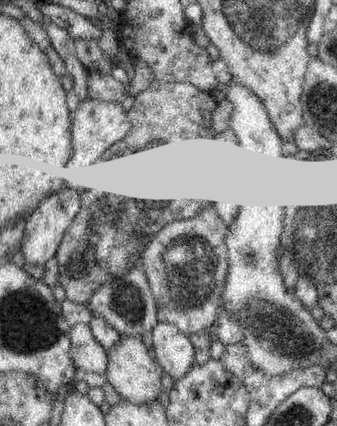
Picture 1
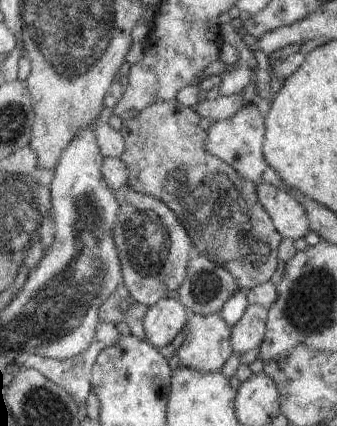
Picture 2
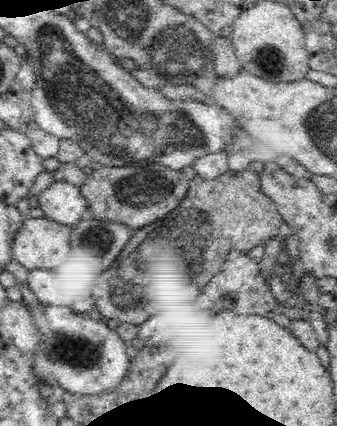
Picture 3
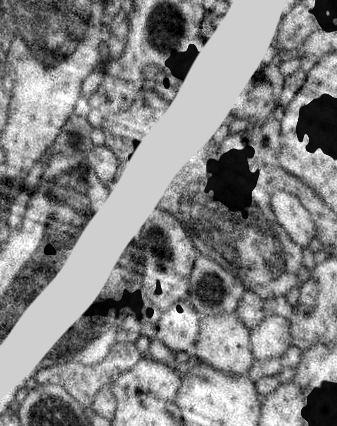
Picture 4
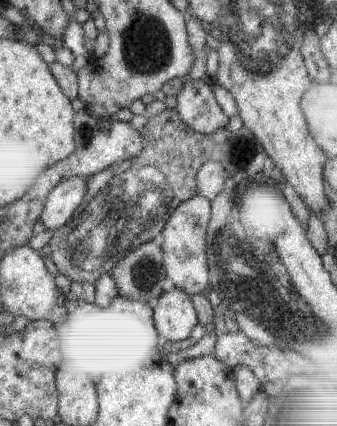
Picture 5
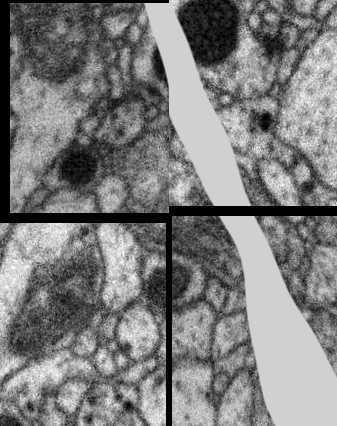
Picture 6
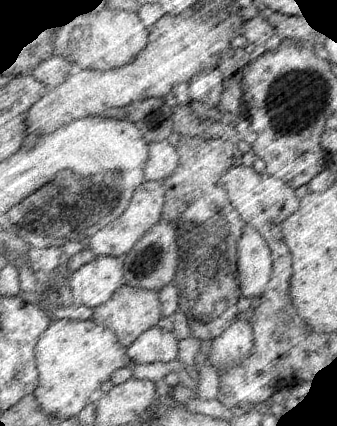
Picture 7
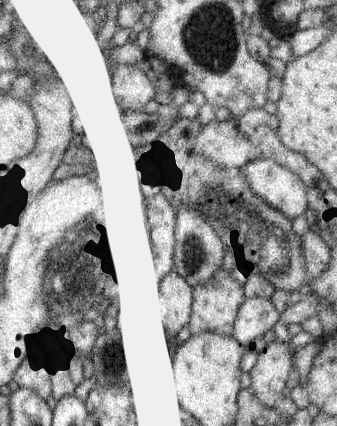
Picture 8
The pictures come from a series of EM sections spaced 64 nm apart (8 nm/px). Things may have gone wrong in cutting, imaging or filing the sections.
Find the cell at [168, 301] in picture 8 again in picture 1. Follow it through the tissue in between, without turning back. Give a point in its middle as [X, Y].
[172, 350]

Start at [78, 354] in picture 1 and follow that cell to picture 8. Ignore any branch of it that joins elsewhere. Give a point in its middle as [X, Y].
[256, 317]

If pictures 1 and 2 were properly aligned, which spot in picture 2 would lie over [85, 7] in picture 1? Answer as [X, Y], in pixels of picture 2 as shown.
[250, 26]

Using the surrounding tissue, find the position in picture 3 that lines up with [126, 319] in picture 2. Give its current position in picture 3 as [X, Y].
[65, 164]

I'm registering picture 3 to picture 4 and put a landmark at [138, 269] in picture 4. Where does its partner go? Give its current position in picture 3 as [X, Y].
[126, 165]

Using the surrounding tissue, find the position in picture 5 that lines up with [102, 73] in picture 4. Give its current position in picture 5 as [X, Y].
[213, 88]

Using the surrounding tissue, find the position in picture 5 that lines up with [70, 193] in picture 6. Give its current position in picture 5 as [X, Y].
[248, 177]

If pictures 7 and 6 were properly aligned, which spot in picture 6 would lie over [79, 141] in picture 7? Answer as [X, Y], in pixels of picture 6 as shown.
[28, 239]

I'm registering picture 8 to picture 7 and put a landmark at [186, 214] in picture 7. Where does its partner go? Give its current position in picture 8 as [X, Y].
[195, 197]

